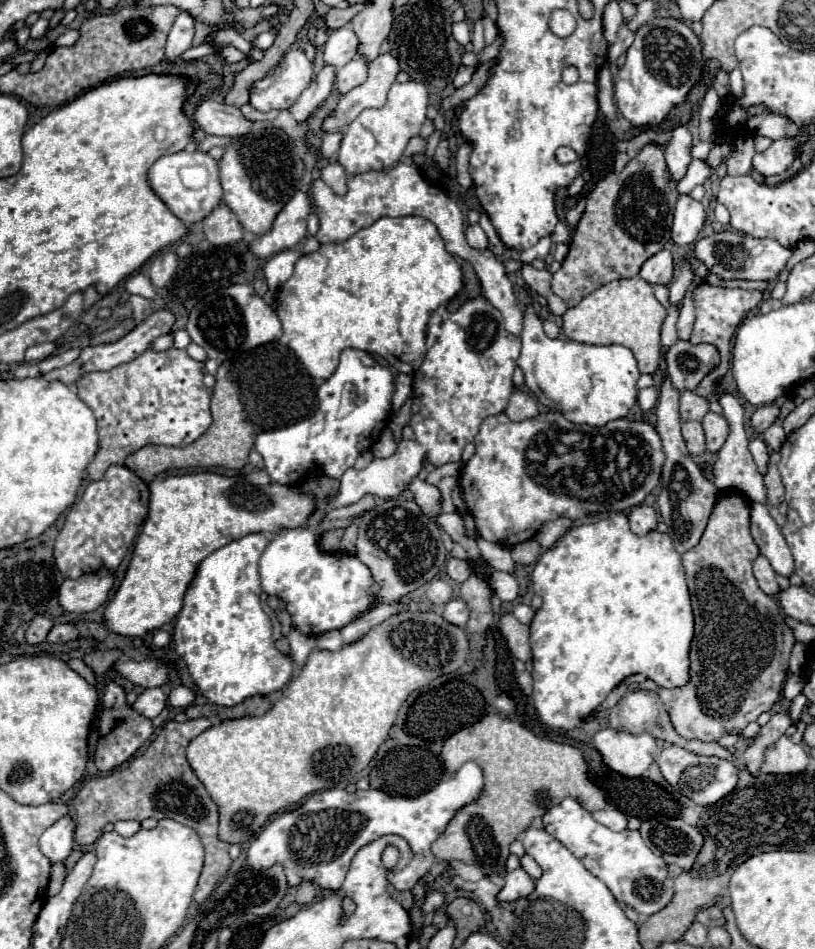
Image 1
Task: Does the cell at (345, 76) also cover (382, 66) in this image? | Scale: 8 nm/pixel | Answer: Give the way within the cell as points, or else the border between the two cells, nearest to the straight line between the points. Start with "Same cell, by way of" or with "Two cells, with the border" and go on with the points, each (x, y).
Two cells, with the border (341, 95), (346, 94), (352, 88), (356, 88), (356, 86), (360, 86), (360, 84), (367, 80), (369, 63)

